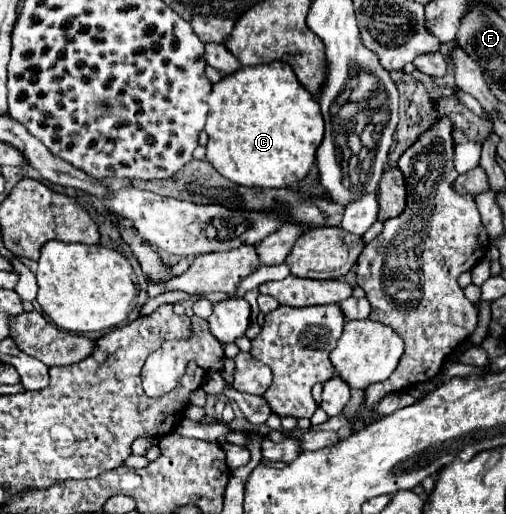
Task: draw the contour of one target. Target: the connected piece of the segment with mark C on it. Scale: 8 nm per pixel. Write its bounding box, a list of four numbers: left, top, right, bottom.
[206,61,324,187]

